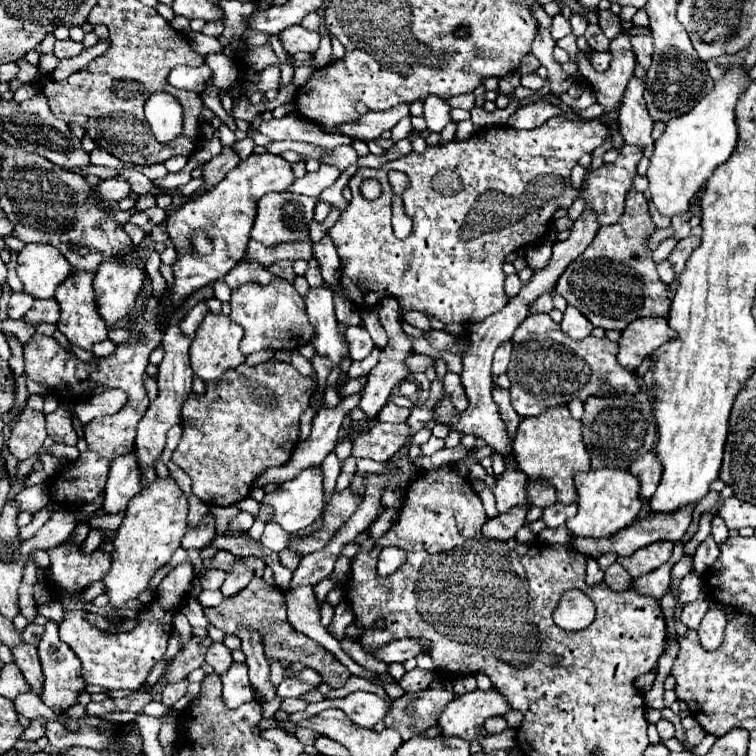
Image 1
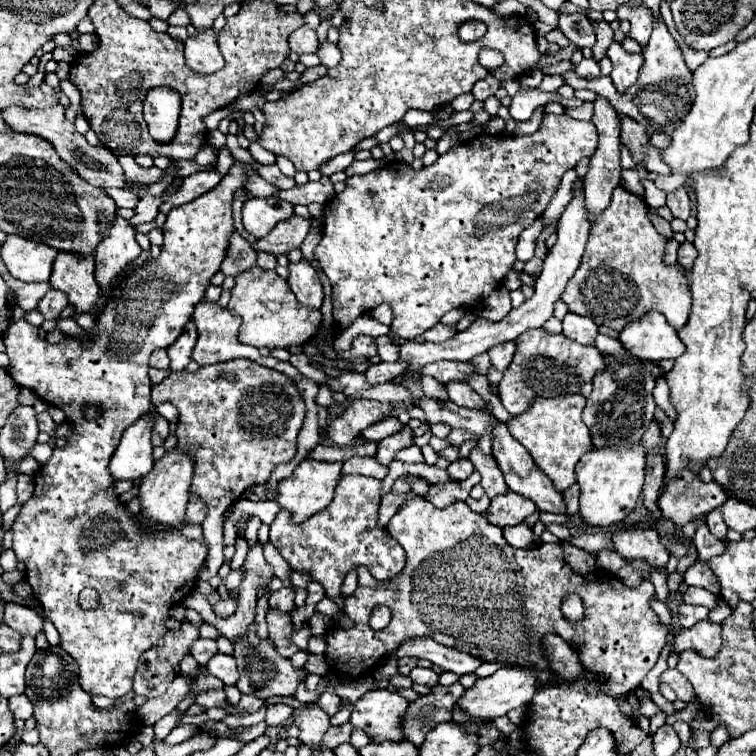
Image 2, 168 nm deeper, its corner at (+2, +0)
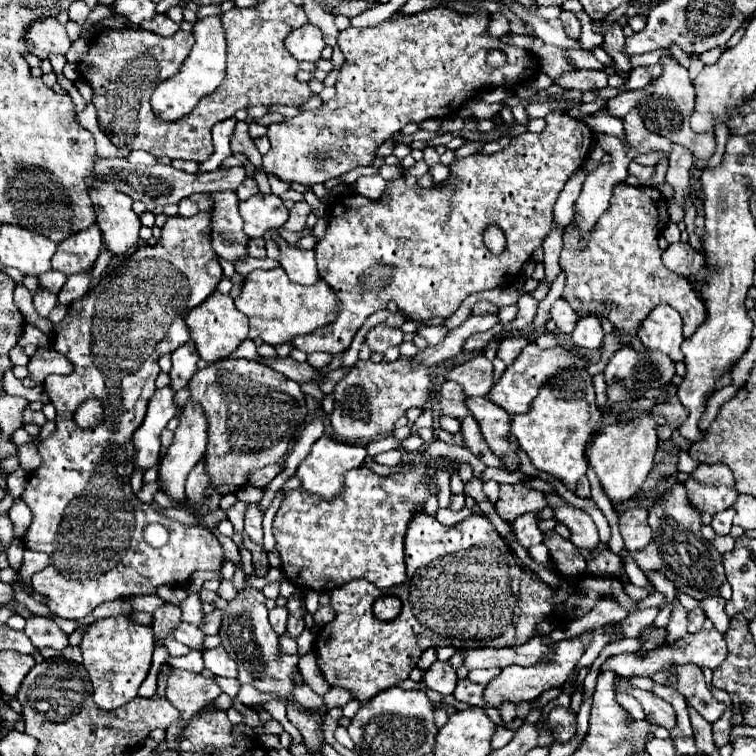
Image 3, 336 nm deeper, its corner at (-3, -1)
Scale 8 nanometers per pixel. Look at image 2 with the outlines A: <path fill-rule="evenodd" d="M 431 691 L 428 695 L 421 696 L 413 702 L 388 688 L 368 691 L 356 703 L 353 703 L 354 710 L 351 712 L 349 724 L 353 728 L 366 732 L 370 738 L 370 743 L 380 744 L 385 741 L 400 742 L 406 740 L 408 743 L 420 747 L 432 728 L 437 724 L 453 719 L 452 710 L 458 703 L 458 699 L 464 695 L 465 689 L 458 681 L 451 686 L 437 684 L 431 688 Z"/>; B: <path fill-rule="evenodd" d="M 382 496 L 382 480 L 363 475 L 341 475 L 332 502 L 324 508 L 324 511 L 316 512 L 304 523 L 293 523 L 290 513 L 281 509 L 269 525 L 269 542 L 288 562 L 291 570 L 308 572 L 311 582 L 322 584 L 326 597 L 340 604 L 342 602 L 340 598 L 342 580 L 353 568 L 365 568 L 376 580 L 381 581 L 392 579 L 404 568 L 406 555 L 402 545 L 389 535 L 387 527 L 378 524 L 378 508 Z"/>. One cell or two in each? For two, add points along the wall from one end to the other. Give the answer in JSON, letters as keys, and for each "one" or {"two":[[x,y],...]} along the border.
{"A":{"two":[[411,703],[406,708],[402,724],[406,739]]},"B":"one"}

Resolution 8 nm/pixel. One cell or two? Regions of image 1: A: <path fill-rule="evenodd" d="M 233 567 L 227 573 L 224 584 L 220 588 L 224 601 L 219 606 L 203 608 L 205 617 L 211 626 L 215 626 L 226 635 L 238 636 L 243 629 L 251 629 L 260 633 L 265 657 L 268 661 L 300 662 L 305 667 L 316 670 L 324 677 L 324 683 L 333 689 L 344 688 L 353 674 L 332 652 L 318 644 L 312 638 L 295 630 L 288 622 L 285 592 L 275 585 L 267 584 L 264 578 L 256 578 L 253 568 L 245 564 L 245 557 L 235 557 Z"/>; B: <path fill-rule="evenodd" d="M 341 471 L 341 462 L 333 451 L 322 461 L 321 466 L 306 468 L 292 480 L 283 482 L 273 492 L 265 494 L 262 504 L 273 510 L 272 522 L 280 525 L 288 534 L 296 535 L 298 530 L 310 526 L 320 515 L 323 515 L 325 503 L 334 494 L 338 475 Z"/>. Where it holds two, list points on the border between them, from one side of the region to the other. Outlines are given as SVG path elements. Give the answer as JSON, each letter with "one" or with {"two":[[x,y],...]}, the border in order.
{"A":{"two":[[255,577],[239,591],[225,597]]},"B":{"two":[[321,466],[322,492],[325,502]]}}

